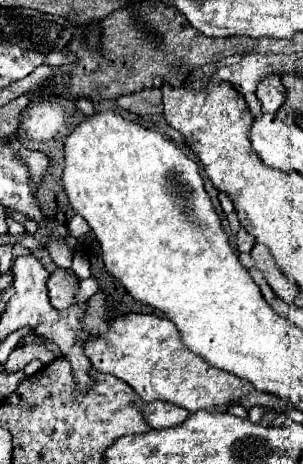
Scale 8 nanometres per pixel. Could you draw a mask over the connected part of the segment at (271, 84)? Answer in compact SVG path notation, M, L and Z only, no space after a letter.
M270 74L270 76L262 78L258 88L256 88L256 96L258 96L260 104L262 104L264 114L276 114L276 110L284 102L284 88L282 88L280 76Z

